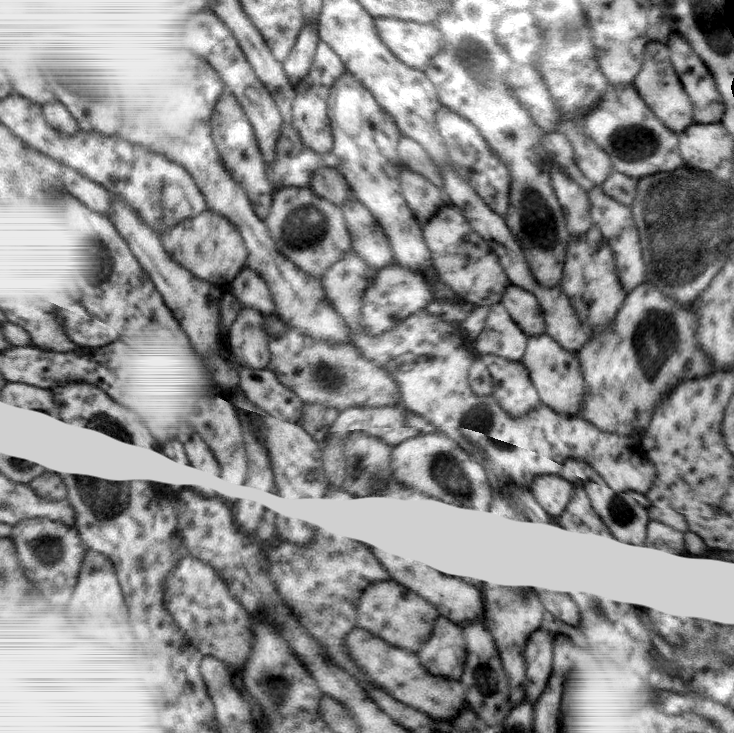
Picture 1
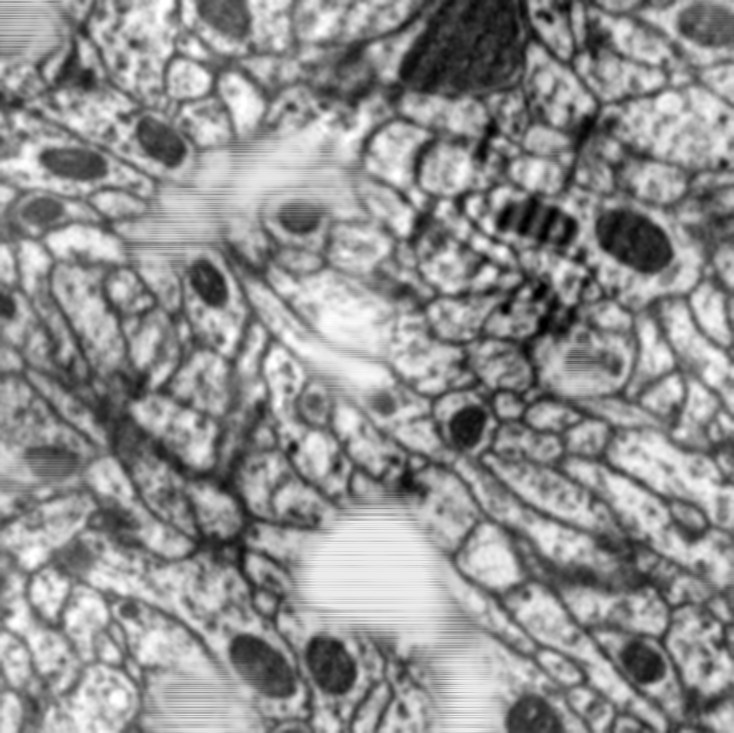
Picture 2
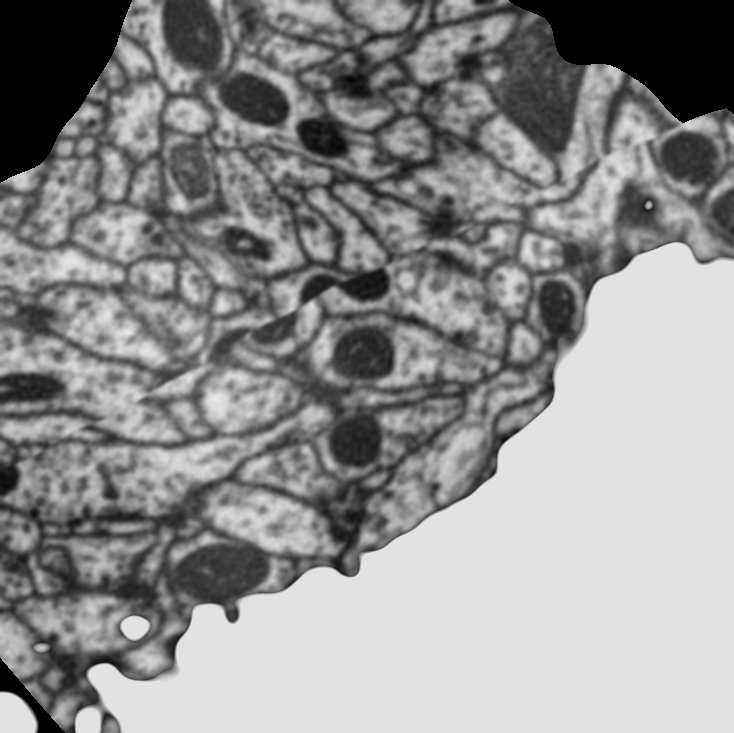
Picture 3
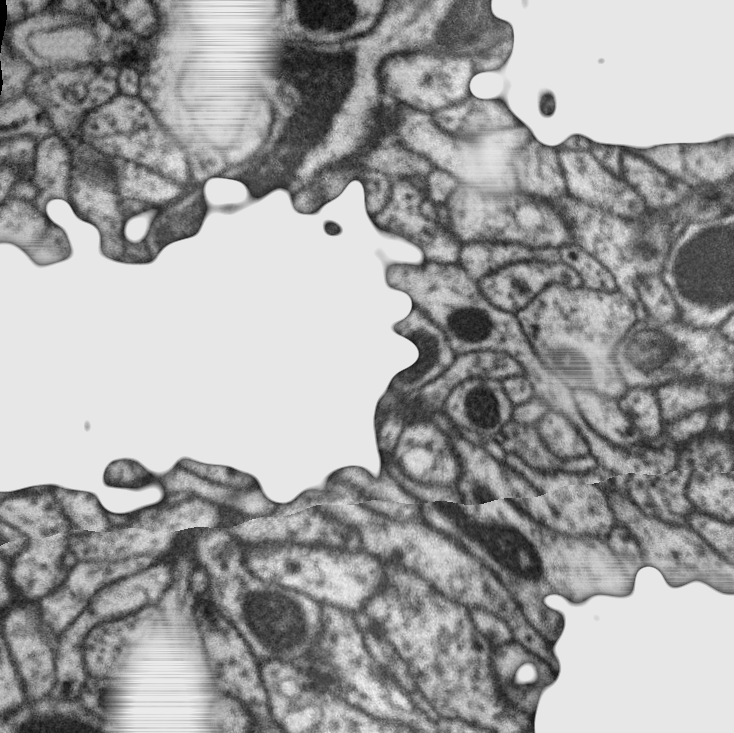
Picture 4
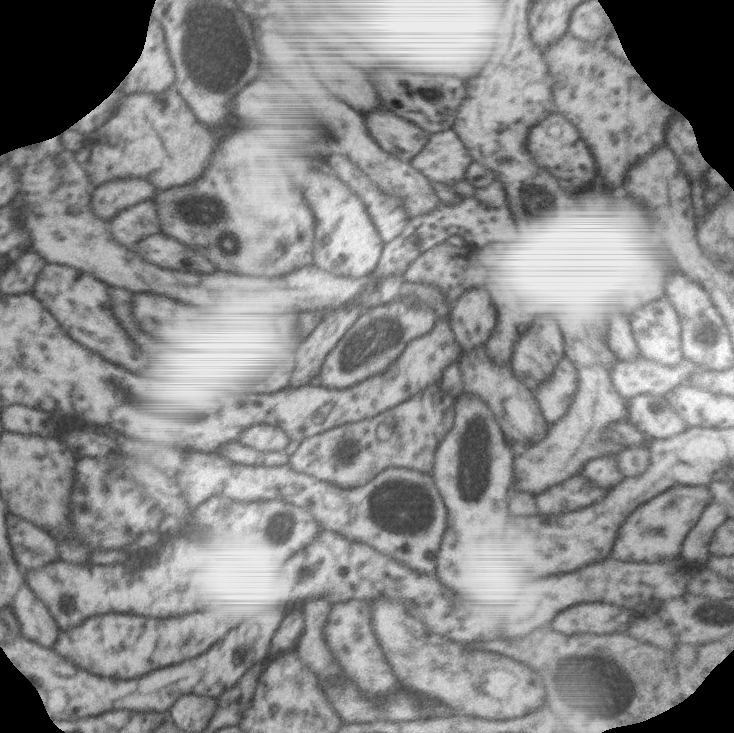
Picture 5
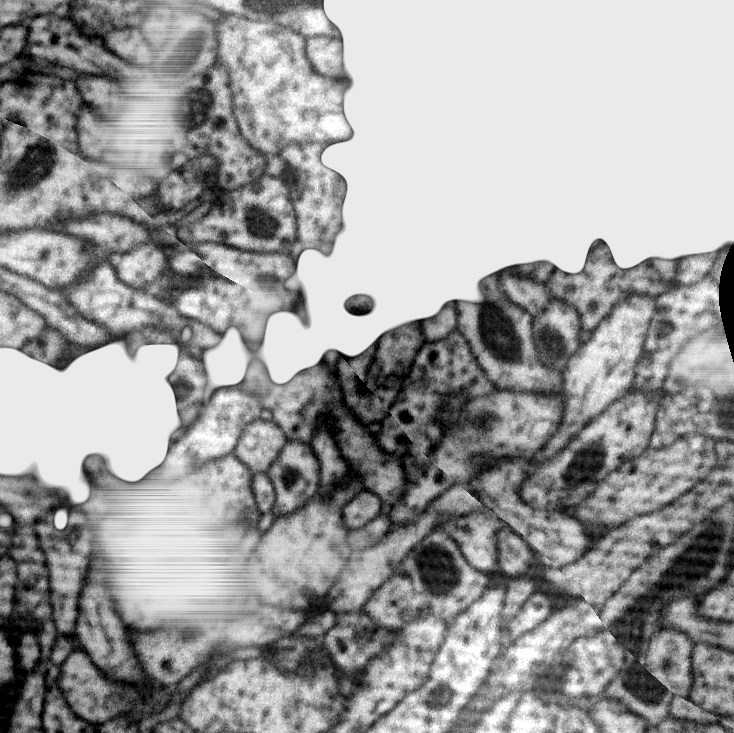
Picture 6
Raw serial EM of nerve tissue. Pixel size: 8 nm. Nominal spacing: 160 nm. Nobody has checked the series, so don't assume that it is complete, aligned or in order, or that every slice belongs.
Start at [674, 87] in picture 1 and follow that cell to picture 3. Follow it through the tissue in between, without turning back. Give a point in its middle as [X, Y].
[389, 14]

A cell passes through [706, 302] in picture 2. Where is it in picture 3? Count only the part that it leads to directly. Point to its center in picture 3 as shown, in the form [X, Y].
[134, 118]

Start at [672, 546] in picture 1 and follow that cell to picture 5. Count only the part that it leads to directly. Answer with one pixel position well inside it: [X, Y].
[704, 337]

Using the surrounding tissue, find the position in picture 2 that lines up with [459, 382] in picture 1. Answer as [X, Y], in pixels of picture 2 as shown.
[314, 279]

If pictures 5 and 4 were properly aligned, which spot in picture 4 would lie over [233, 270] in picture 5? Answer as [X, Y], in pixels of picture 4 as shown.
[562, 375]

